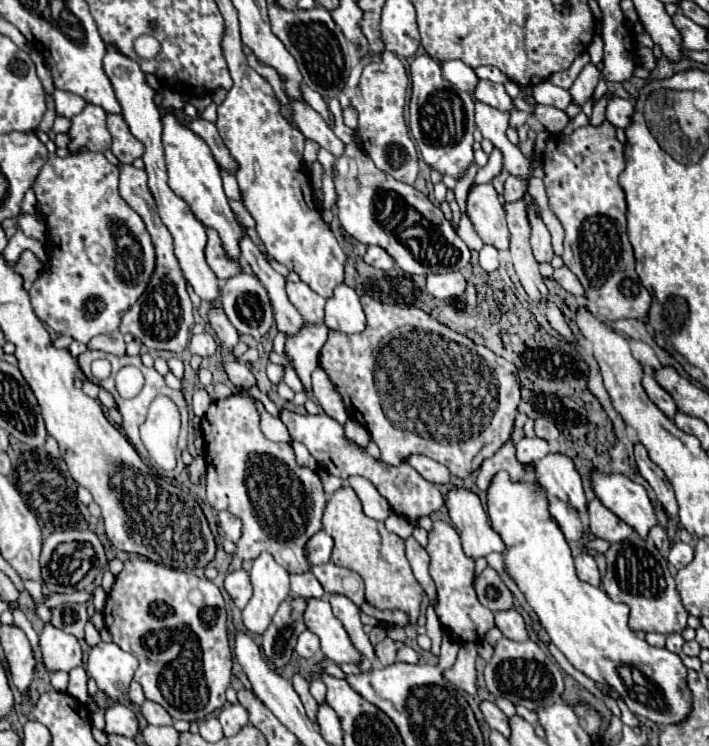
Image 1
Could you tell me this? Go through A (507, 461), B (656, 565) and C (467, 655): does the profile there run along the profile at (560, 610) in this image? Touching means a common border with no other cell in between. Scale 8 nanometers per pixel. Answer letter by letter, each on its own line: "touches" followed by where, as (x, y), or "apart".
A: touches (509, 477)
B: touches (620, 602)
C: apart

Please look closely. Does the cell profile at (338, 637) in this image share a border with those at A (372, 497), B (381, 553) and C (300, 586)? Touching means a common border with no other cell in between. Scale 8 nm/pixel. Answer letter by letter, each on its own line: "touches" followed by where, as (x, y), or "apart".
A: apart
B: apart
C: touches (315, 596)

